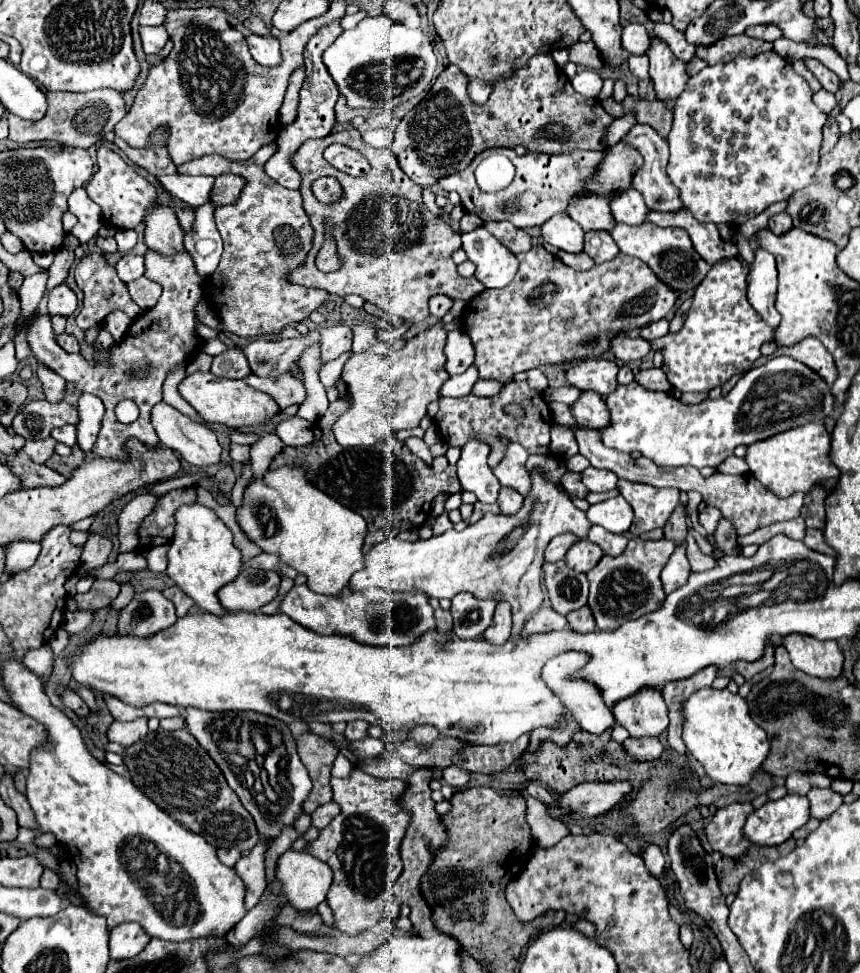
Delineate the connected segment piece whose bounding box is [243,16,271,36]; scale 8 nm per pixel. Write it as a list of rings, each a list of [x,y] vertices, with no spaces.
[[[251,16],[251,18],[247,18],[245,22],[245,28],[249,28],[253,34],[263,34],[263,36],[271,36],[271,32],[267,30],[267,26],[265,26],[265,22],[259,18],[259,16]]]

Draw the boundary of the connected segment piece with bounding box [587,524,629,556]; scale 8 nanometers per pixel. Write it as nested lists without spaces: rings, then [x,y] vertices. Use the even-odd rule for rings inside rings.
[[[597,524],[591,526],[587,538],[589,538],[591,542],[595,542],[597,546],[601,546],[601,550],[603,550],[605,554],[609,554],[609,556],[619,556],[621,550],[623,550],[623,548],[627,546],[627,542],[629,542],[625,534],[613,534],[613,532],[609,532],[609,530],[597,526]]]

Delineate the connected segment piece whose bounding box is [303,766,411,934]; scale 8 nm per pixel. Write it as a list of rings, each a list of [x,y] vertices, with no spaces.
[[[355,766],[347,778],[331,778],[331,788],[333,788],[333,802],[341,806],[341,814],[335,816],[329,822],[329,826],[319,832],[319,838],[311,842],[303,852],[319,858],[333,870],[333,884],[329,888],[329,896],[325,898],[325,902],[333,910],[335,926],[341,932],[359,934],[383,920],[383,908],[385,908],[387,896],[403,868],[401,840],[411,822],[411,812],[401,806],[401,794],[405,792],[407,784],[403,780],[381,780],[381,778],[369,776],[367,772]]]

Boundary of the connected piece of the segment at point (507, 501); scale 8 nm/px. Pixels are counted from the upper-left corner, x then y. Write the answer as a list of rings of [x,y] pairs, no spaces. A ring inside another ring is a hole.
[[[503,486],[499,496],[497,496],[497,504],[499,504],[503,514],[515,514],[521,508],[521,502],[523,502],[523,496],[513,488]]]

